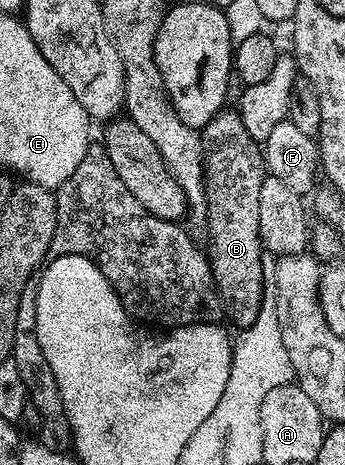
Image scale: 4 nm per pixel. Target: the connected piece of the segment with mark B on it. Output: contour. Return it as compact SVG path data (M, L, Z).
M224 108L220 110L213 120L203 127L200 133L200 142L203 146L204 173L207 189L207 234L209 236L209 248L207 255L211 264L215 287L222 300L224 317L236 325L238 329L248 327L257 320L263 295L266 293L265 281L267 275L263 270L263 255L265 248L260 240L260 221L258 209L260 208L261 184L267 177L264 158L260 147L253 142L249 132L242 124L236 109Z

